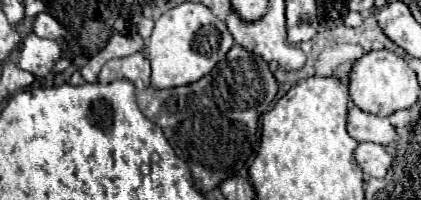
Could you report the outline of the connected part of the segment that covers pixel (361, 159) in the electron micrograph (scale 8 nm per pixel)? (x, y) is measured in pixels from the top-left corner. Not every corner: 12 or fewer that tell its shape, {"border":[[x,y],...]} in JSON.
{"border":[[358,144],[354,158],[366,176],[384,178],[396,146]]}

